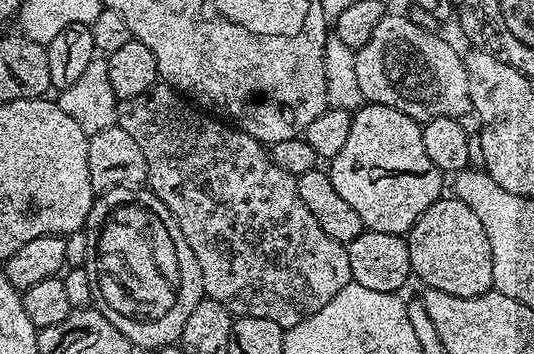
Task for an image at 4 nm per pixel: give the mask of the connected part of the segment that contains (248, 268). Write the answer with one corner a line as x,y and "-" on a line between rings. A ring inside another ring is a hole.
161,82
136,98
121,101
118,105
116,124
136,141
136,146
140,146
146,163
145,183
150,191
156,194
156,198
160,198
160,202
164,202
164,206
168,206
168,210
176,218
192,254
196,254
196,262
200,266
202,275
203,293
209,299
220,302
220,306
224,306
230,312
231,317
269,318
285,330
304,322
304,318
324,310
324,306
328,306
328,302
332,302
332,298
336,298
336,294
340,294
340,290
344,290
344,286
351,283
346,245
336,242
336,238
328,238
328,234
324,234
324,230
320,230
316,218
312,218
312,214
308,214
308,206
304,206
304,202
300,198
298,177
288,174
288,170
280,170
280,166
276,166
276,162
272,162
267,145
261,144
247,132
199,110
193,103
183,99
173,88

